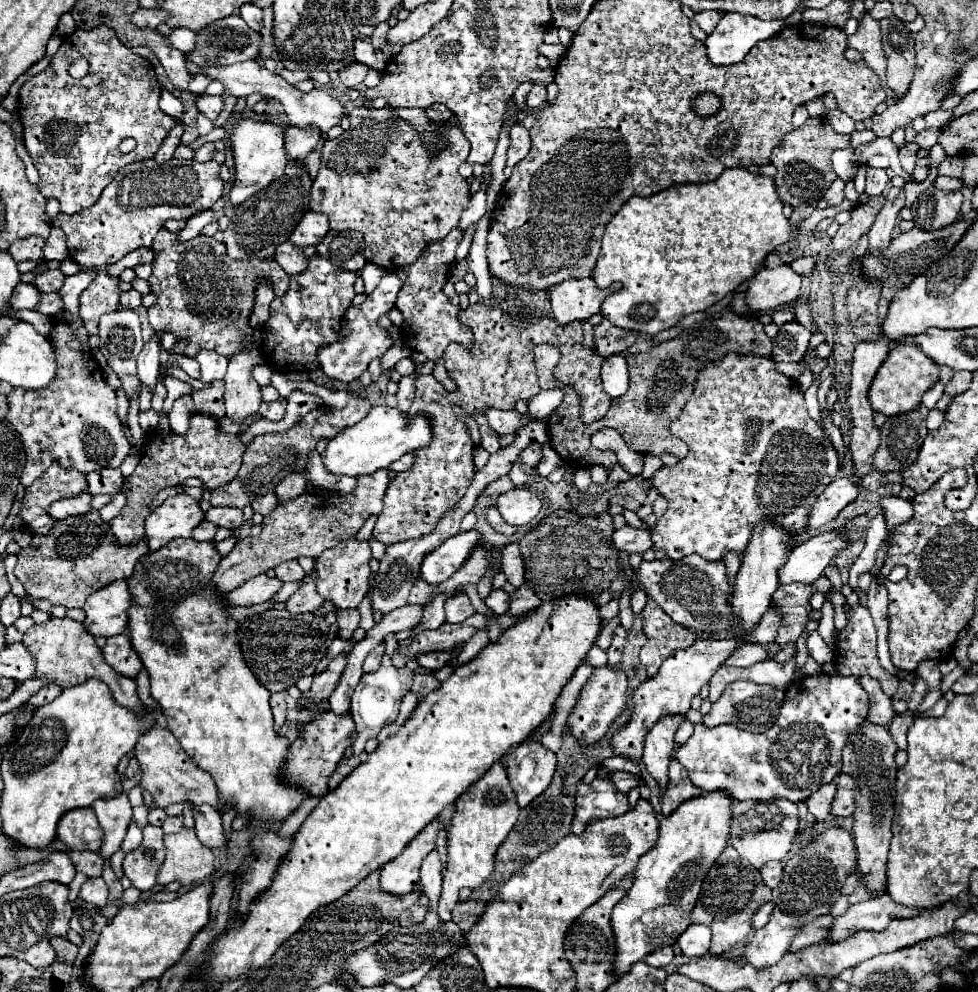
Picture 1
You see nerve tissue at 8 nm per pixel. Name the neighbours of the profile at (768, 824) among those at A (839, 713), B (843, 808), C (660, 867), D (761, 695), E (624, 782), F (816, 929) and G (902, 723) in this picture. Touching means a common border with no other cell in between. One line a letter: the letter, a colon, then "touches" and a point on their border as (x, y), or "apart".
A: touches (766, 800)
B: apart
C: touches (730, 821)
D: apart
E: apart
F: apart
G: apart

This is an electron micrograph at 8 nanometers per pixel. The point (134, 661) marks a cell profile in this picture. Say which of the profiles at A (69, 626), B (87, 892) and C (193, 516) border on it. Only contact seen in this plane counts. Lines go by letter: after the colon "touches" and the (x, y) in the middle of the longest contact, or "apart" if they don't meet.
A: touches (113, 668)
B: apart
C: apart

